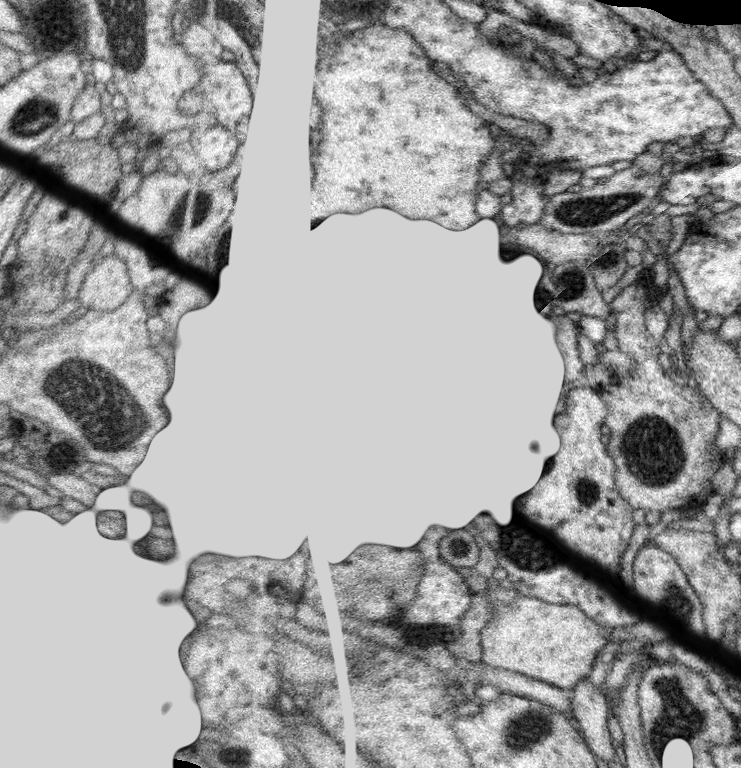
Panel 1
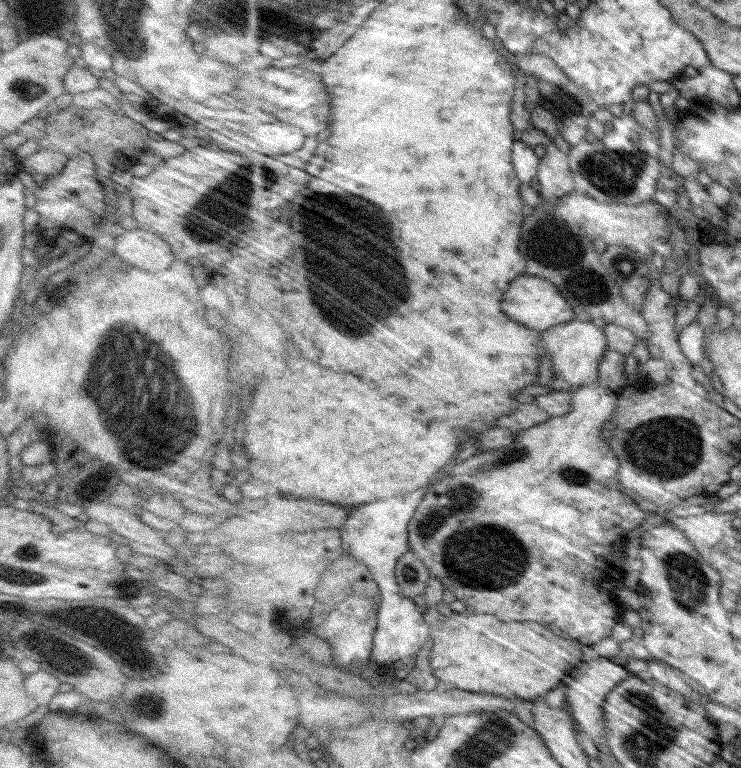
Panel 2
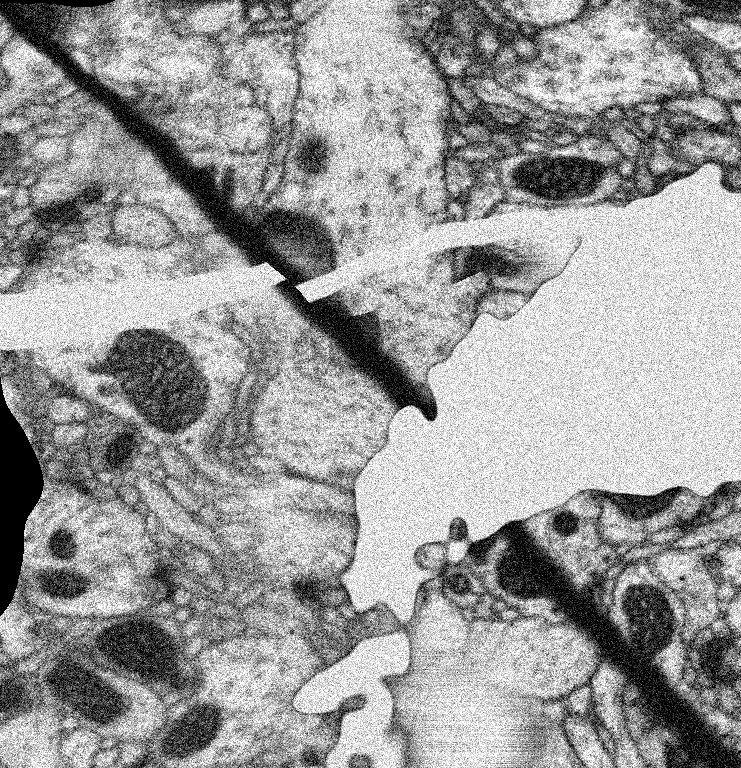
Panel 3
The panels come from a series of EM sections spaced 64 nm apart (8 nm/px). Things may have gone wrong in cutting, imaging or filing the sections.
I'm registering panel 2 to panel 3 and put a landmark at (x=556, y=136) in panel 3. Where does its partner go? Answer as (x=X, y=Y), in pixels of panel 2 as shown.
(x=603, y=121)

